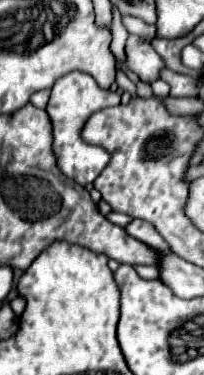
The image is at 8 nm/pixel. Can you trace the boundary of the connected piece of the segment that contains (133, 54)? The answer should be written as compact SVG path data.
M129 36L125 45L127 64L129 68L143 80L153 82L159 78L161 70L165 68L163 58L153 50L153 46L147 42L141 42L137 36Z

